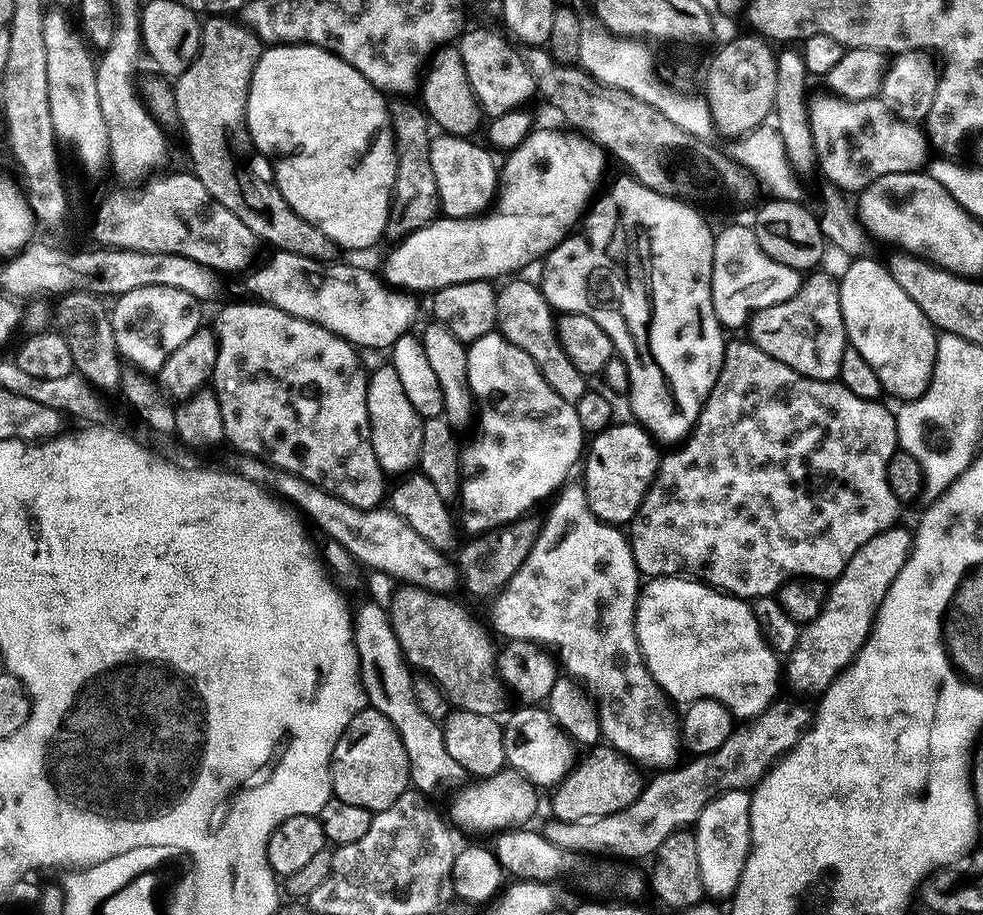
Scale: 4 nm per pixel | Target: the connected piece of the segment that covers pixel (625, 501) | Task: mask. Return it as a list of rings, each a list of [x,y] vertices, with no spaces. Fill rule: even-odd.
[[[635,422],[613,423],[604,432],[595,433],[591,437],[583,461],[582,487],[588,495],[588,509],[599,520],[613,526],[624,526],[636,516],[662,459],[661,453],[656,453],[655,446],[657,447],[649,432]]]

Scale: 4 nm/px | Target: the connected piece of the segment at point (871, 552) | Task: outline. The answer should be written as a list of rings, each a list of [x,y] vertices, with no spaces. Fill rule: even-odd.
[[[893,526],[870,538],[866,546],[862,546],[848,559],[842,574],[831,581],[824,608],[818,618],[801,627],[796,649],[787,653],[787,687],[789,684],[796,692],[819,697],[858,655],[860,647],[872,631],[872,621],[876,618],[881,602],[886,598],[894,578],[898,578],[912,550],[913,533],[900,527]]]

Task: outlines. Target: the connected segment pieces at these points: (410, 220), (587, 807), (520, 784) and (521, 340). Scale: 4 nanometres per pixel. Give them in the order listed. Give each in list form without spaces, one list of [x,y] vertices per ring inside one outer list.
[[[400,98],[397,104],[391,105],[390,111],[392,113],[392,123],[398,141],[398,161],[396,164],[396,190],[392,197],[392,208],[388,212],[388,225],[384,231],[385,237],[392,242],[399,242],[405,236],[414,234],[418,230],[422,230],[433,220],[441,215],[440,210],[440,194],[438,192],[438,182],[434,182],[434,170],[430,167],[430,146],[432,141],[430,139],[430,121],[428,113],[424,111],[423,107],[412,104],[407,104],[407,99]]]
[[[611,746],[600,747],[593,747],[589,751],[593,752],[585,760],[583,757],[569,772],[568,777],[557,784],[551,793],[551,815],[555,819],[574,822],[593,816],[614,814],[618,810],[626,810],[626,806],[633,804],[644,791],[646,780],[645,777],[640,777],[641,769],[618,749]]]
[[[500,769],[492,776],[483,777],[464,787],[454,798],[448,813],[451,823],[459,830],[494,832],[498,834],[527,825],[538,808],[539,791],[519,772]]]
[[[520,278],[509,279],[507,281],[509,284],[504,289],[501,287],[497,291],[496,328],[500,335],[505,336],[514,346],[518,346],[518,350],[530,354],[530,358],[540,367],[540,373],[546,378],[550,390],[554,390],[554,394],[558,394],[558,398],[573,402],[578,398],[582,398],[582,394],[589,391],[590,384],[586,377],[580,373],[578,366],[574,366],[574,362],[570,362],[570,358],[566,358],[566,350],[562,350],[560,339],[556,337],[556,320],[554,319],[553,308],[548,305],[548,299],[544,297],[544,293],[533,281],[531,284],[528,280],[516,279]]]

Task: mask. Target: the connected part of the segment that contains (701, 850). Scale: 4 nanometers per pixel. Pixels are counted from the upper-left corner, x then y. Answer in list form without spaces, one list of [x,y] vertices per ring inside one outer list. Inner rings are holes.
[[[747,791],[721,792],[703,805],[696,819],[694,831],[698,846],[698,870],[702,874],[702,886],[709,897],[730,898],[736,892],[746,866],[748,852],[752,848],[750,830],[750,806],[752,797]]]

